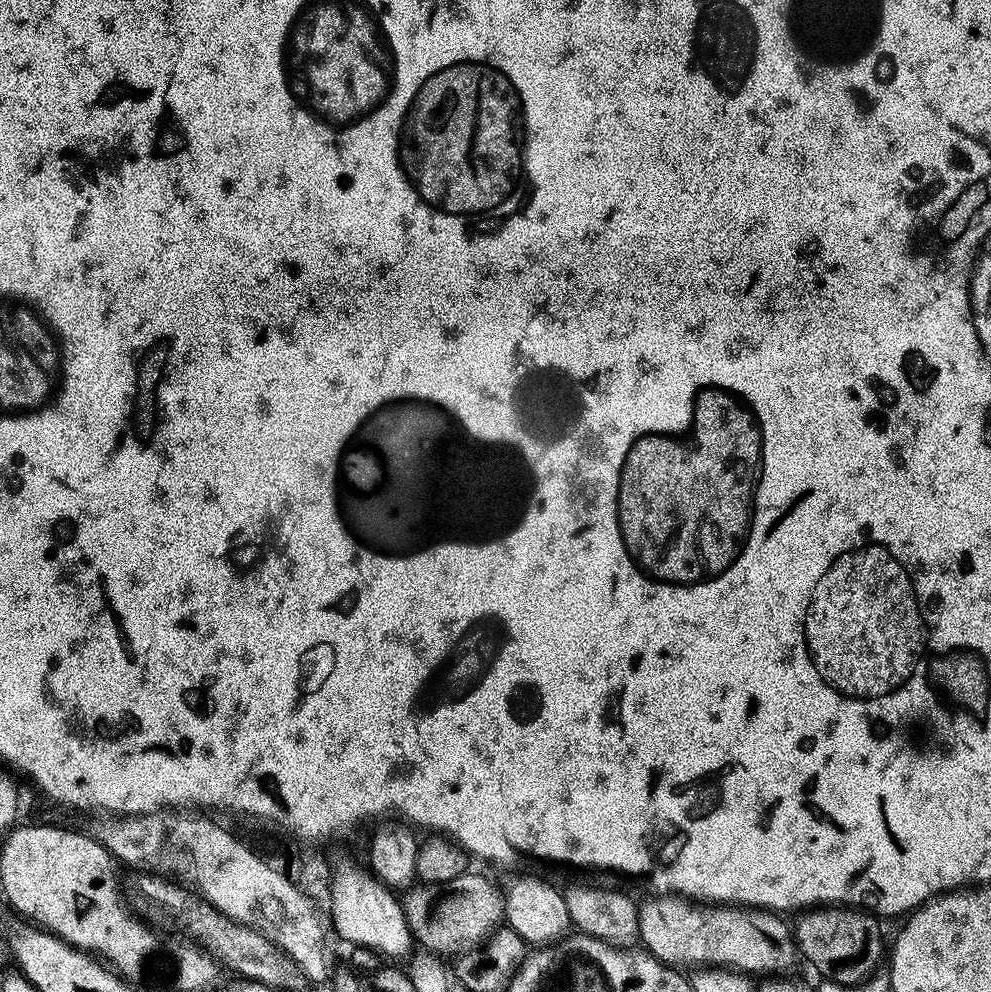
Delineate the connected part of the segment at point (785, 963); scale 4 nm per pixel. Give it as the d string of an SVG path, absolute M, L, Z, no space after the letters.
M652 894L645 904L638 908L640 921L639 943L652 953L655 960L663 964L684 966L707 966L710 968L730 968L745 974L768 972L764 974L788 974L798 961L796 941L789 921L783 915L771 910L746 908L743 906L717 906L689 900L675 894Z

